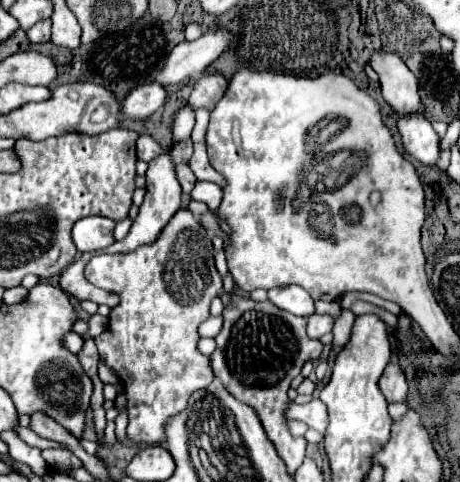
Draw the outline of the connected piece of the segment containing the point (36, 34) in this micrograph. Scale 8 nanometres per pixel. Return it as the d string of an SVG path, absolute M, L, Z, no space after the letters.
M39 21L27 31L27 37L31 43L49 43L51 41L51 21Z

